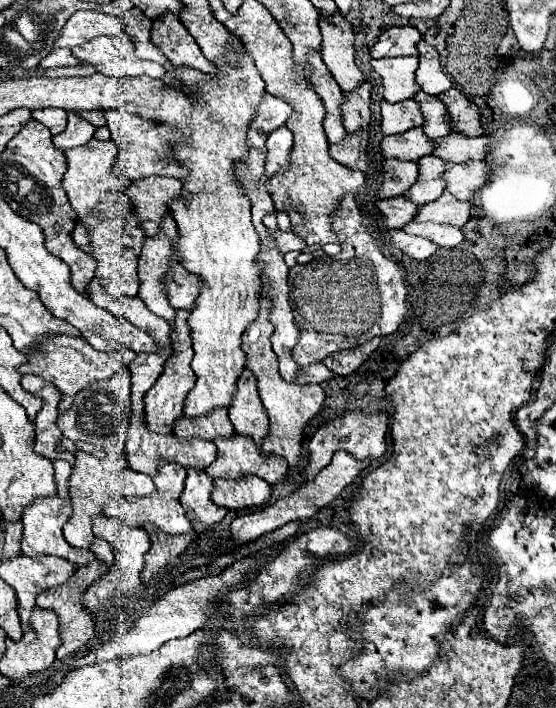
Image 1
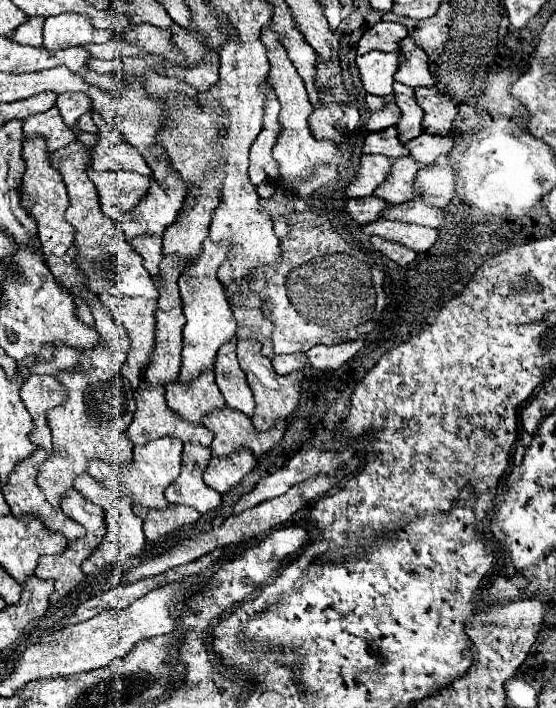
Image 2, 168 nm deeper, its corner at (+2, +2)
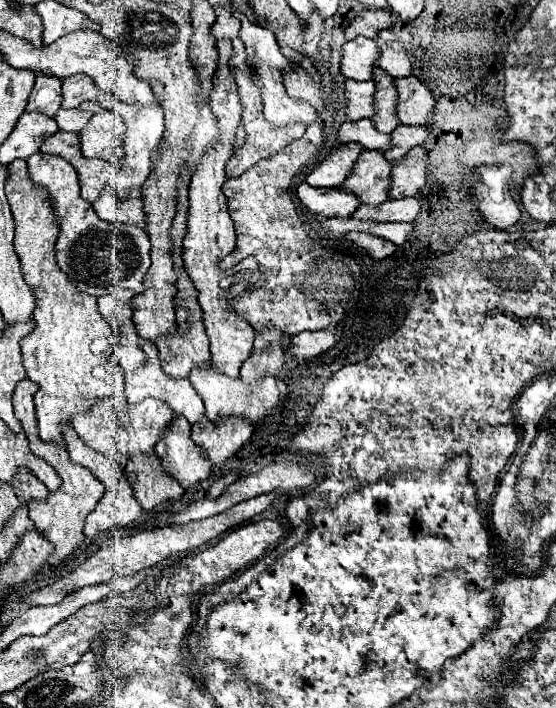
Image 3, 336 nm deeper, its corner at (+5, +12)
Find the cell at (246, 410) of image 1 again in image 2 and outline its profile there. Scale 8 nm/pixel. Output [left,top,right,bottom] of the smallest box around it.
[215,340,255,418]

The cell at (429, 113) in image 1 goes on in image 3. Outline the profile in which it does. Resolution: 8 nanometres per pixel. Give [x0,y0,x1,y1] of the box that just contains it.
[372,68,398,134]

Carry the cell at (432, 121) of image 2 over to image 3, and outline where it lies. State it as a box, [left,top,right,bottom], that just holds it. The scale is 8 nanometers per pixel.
[394,76,436,124]

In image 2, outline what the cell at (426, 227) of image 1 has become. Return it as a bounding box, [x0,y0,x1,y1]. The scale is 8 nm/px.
[363,218,439,252]

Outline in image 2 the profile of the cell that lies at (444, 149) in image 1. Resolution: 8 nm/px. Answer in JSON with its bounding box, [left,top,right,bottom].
[405,132,455,164]

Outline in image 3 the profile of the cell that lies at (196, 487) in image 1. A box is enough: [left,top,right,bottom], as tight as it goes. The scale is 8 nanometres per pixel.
[156,416,212,490]

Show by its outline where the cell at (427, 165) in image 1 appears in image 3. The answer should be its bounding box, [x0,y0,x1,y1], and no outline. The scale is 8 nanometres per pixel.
[338,152,390,204]

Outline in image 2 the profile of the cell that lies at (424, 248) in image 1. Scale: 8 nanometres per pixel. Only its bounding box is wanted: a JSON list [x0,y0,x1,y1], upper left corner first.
[371,236,417,266]

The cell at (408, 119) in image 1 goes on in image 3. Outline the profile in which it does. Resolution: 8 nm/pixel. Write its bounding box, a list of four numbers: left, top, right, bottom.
[344,80,374,120]

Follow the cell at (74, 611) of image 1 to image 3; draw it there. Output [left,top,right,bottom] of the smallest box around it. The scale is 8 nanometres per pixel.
[12,380,100,566]

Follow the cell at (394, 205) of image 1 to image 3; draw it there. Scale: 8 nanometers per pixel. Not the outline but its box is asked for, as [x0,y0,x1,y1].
[298,182,360,218]

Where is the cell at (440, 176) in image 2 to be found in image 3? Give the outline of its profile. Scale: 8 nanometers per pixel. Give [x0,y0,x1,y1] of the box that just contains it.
[388,146,426,200]

